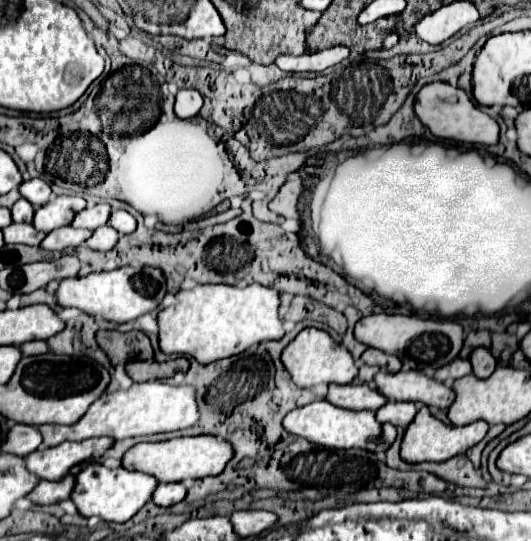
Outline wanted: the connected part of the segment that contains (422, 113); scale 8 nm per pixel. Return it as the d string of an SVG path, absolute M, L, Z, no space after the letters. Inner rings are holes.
M431 82L421 88L415 102L415 112L419 120L431 130L437 138L457 140L457 142L469 142L469 144L497 144L499 142L499 124L489 114L481 112L465 90L455 88L445 82Z

